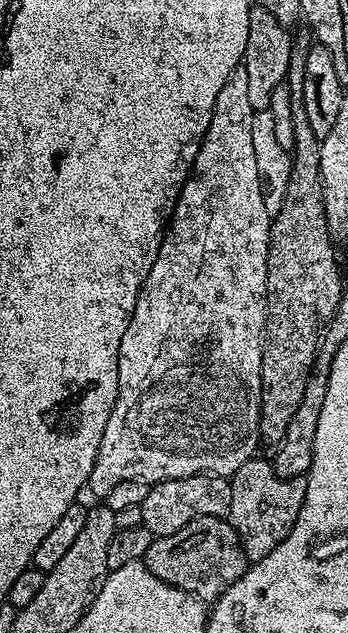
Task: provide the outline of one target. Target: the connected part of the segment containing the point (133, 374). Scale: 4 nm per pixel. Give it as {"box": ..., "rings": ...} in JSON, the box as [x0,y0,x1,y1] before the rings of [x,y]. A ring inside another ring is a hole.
{"box":[87,66,273,498],"rings":[[[241,66],[226,78],[226,84],[218,94],[218,102],[214,102],[214,114],[210,118],[210,126],[200,143],[188,180],[182,186],[176,208],[172,211],[172,219],[164,233],[164,241],[160,247],[158,258],[154,258],[154,266],[150,266],[150,274],[146,274],[146,282],[138,294],[138,302],[134,306],[134,314],[130,318],[130,326],[126,326],[126,334],[122,334],[122,342],[118,350],[118,398],[114,402],[114,410],[110,414],[110,422],[106,422],[106,430],[102,430],[102,442],[98,446],[98,458],[94,458],[94,470],[90,470],[87,487],[92,488],[96,498],[102,498],[118,486],[118,482],[144,480],[149,484],[160,484],[163,480],[186,478],[211,474],[231,478],[242,462],[253,459],[257,455],[256,447],[261,447],[260,438],[260,399],[262,398],[262,350],[264,349],[264,320],[268,317],[268,243],[273,217],[266,210],[264,191],[258,178],[258,162],[254,158],[254,118],[256,112],[250,106],[250,97],[246,95],[248,79],[246,70]]]}

